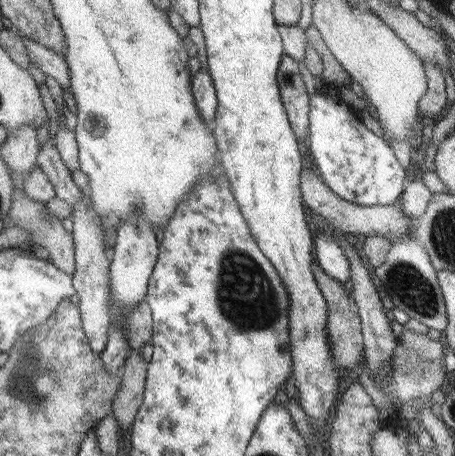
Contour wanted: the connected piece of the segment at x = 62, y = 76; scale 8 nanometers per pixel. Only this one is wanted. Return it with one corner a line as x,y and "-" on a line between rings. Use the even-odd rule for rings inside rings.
22,36
22,39
31,63
37,65
46,76
54,78
61,87
68,87
70,90
69,68
67,68
64,57
51,49
47,49
41,43
31,41
27,36

